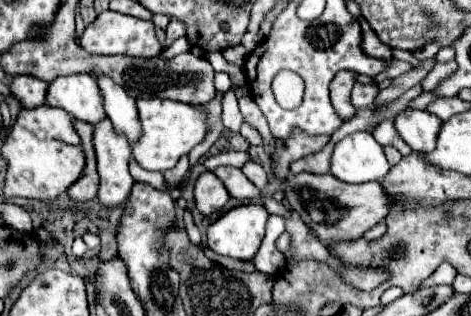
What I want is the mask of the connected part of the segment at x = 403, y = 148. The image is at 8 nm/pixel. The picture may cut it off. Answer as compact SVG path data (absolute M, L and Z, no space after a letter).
M393 119L381 121L372 135L375 137L377 143L381 143L382 146L393 145L393 147L397 147L397 149L401 151L401 155L409 155L409 153L413 151L413 149L411 149L407 143L403 143L403 139L399 137L399 133L397 133L397 129L395 129L395 125L393 125Z

